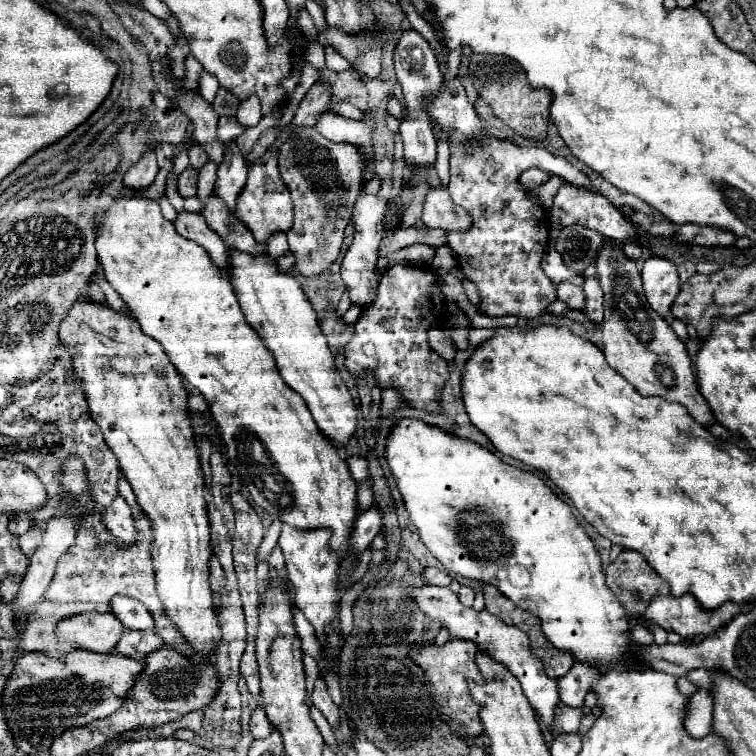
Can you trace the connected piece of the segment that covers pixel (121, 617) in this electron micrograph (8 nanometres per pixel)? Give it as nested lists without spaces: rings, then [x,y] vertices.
[[[121,594],[113,596],[111,614],[129,630],[151,630],[153,628],[153,618],[149,610],[141,602],[129,596],[121,596]]]

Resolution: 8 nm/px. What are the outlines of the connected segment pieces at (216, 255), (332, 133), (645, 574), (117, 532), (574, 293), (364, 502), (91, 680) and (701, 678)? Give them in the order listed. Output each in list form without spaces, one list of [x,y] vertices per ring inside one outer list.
[[[187,210],[179,212],[177,220],[175,220],[175,228],[183,238],[189,238],[189,240],[197,242],[199,246],[203,246],[219,268],[227,268],[227,246],[219,238],[219,234],[215,234],[215,230],[211,230],[207,226],[207,222],[201,214],[187,212]]]
[[[323,112],[315,128],[333,142],[359,142],[359,146],[371,148],[371,120],[369,114],[363,120],[347,120],[335,112]]]
[[[623,550],[605,570],[607,586],[631,616],[643,616],[653,596],[667,596],[669,584],[633,550]]]
[[[117,496],[113,504],[105,508],[103,520],[119,544],[131,544],[137,540],[137,532],[133,526],[133,514],[123,496]]]
[[[561,282],[557,286],[557,298],[567,302],[569,308],[573,310],[581,310],[583,308],[583,302],[585,302],[585,296],[583,296],[583,290],[571,282]]]
[[[367,480],[365,484],[359,484],[357,488],[357,514],[363,514],[365,510],[369,510],[373,506],[373,492],[371,492],[371,480]]]
[[[73,650],[61,658],[47,656],[45,652],[21,654],[3,688],[3,716],[5,716],[5,722],[9,724],[9,732],[15,744],[25,754],[47,750],[51,742],[59,734],[63,734],[63,730],[73,726],[85,726],[93,720],[111,716],[121,706],[123,694],[127,694],[127,690],[131,688],[131,682],[135,680],[141,668],[143,664],[137,658],[127,658],[121,654],[95,654],[87,650]]]
[[[697,668],[685,674],[685,678],[691,678],[691,682],[695,682],[695,686],[711,690],[711,672],[707,672],[705,668]]]

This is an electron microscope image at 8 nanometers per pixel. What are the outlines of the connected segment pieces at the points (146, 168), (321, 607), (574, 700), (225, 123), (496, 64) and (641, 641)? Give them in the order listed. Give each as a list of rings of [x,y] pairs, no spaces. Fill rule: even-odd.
[[[147,146],[147,150],[141,154],[139,162],[135,162],[125,174],[123,174],[123,182],[129,188],[145,188],[155,180],[159,166],[157,166],[157,154],[153,148]]]
[[[283,524],[279,546],[285,554],[285,566],[289,580],[295,590],[295,606],[307,616],[307,620],[315,626],[315,634],[319,640],[325,640],[323,628],[327,624],[339,626],[337,610],[339,610],[339,590],[337,590],[337,554],[329,548],[329,536],[331,532],[327,528],[315,528],[315,530],[299,530],[289,524]]]
[[[575,662],[571,670],[557,680],[561,702],[567,706],[583,706],[585,694],[591,690],[595,682],[599,682],[605,674],[599,666],[591,666],[587,662]]]
[[[221,116],[218,120],[217,136],[224,143],[235,140],[245,130],[246,127],[242,126],[235,116]]]
[[[473,54],[471,64],[473,72],[473,86],[477,88],[479,96],[491,106],[493,114],[509,126],[515,134],[521,134],[529,140],[541,140],[547,134],[547,122],[549,122],[549,104],[551,96],[549,90],[533,90],[527,86],[527,78],[523,74],[523,68],[503,56],[481,56]]]
[[[637,624],[631,628],[631,640],[639,646],[651,646],[654,643],[654,637],[643,624]]]

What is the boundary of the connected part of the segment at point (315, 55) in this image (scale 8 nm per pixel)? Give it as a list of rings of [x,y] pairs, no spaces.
[[[311,40],[305,52],[305,60],[319,70],[326,67],[325,52],[322,45]]]

